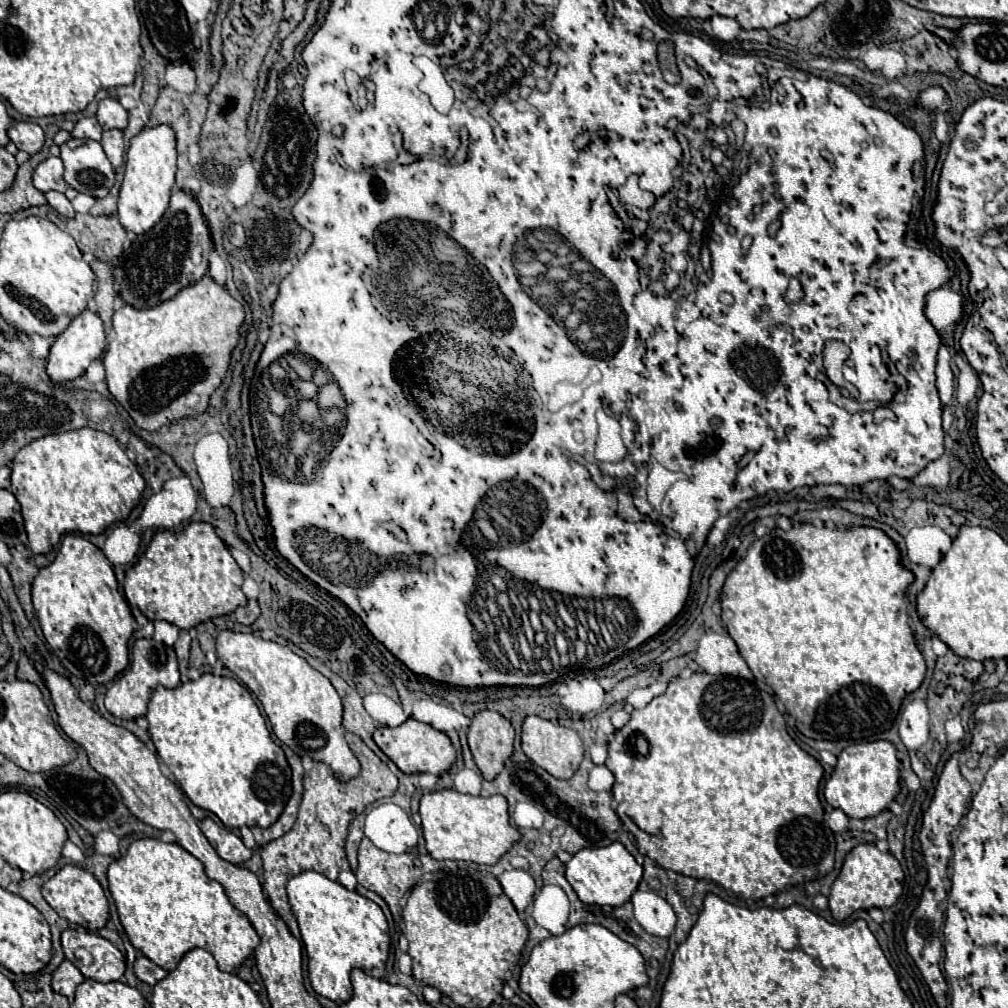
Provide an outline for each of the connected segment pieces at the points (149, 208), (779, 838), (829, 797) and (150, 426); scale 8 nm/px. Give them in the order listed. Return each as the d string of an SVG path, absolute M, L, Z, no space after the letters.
M161 124L157 128L145 128L131 140L127 152L125 180L119 192L117 206L117 218L125 230L133 234L143 234L159 224L165 210L169 208L171 188L175 184L175 158L175 134L167 124Z
M693 672L689 678L675 678L673 682L669 682L667 690L661 696L655 696L645 708L633 710L631 720L613 734L605 766L615 776L613 798L617 802L617 814L621 818L627 816L629 820L633 820L637 830L631 832L635 834L639 852L655 860L665 870L697 880L715 880L727 890L743 894L745 898L759 900L783 890L785 886L817 880L819 876L829 874L835 866L835 838L831 836L831 832L825 832L823 828L823 806L817 794L819 782L823 778L823 766L805 750L801 750L795 744L795 740L787 734L785 720L777 710L767 686L761 688L755 682L731 676L711 676L707 672Z
M887 740L853 744L845 748L833 770L833 776L825 784L825 800L833 806L843 810L849 818L871 818L887 810L889 802L901 790L901 776L899 776L899 760L897 750Z
M205 274L195 284L181 288L171 300L165 300L155 308L131 308L129 304L125 304L113 316L109 348L103 358L107 368L109 392L129 412L135 424L149 432L155 432L161 426L171 424L173 420L203 414L209 406L211 394L221 386L223 378L227 376L231 354L239 342L243 320L243 304L233 298L225 286L219 286L209 274Z

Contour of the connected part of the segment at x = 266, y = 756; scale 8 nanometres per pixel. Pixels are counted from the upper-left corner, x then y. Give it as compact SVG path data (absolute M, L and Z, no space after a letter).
M203 674L199 680L179 684L173 690L159 686L149 700L147 720L157 754L195 806L217 814L227 828L267 828L281 816L291 798L291 768L281 746L277 746L269 736L267 724L251 692L235 678Z

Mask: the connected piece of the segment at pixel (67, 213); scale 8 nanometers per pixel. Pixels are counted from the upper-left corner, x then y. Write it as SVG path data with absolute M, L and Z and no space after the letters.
M47 192L45 198L47 198L47 202L49 202L61 216L65 216L65 218L73 218L73 216L75 216L75 210L73 210L73 206L71 206L71 202L67 200L65 194L61 194L61 192Z

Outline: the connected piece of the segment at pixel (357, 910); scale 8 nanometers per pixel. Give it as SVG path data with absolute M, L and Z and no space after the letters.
M319 872L293 876L287 882L287 894L309 958L309 982L319 996L333 1000L337 1006L345 1004L353 996L349 980L353 968L371 968L373 978L383 978L389 956L389 924L373 900L343 888Z

